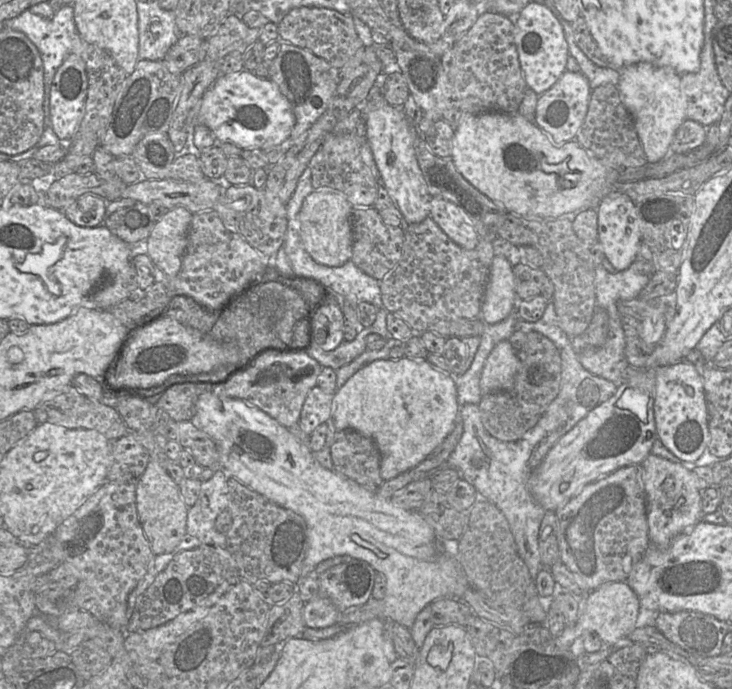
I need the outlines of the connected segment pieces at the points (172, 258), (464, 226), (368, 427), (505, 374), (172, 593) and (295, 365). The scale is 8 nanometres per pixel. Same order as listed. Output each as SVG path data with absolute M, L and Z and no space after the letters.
M184 207L167 210L162 218L155 222L142 245L134 248L143 249L155 266L169 277L175 277L180 270L187 246L192 215Z
M432 197L430 216L440 229L458 246L470 250L479 236L461 208L440 197Z
M402 357L375 360L358 370L334 392L331 418L337 431L356 431L375 443L380 453L380 476L388 481L427 459L454 428L459 410L452 377L434 370L426 360Z
M508 340L499 342L490 352L480 378L481 397L496 391L509 390L515 380L519 360Z
M201 545L176 554L137 599L133 614L124 630L125 633L146 631L158 627L179 614L192 610L210 595L221 581L221 563L214 547Z
M268 350L234 374L221 386L221 393L259 408L289 428L299 422L303 403L310 389L316 386L322 368L305 351Z

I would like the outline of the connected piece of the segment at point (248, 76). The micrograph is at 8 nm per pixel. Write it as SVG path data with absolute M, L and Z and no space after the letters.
M241 70L235 73L220 74L201 99L198 123L207 126L217 141L228 142L241 149L268 148L283 144L290 137L295 125L295 116L289 101L282 95L269 78L259 78L253 72Z

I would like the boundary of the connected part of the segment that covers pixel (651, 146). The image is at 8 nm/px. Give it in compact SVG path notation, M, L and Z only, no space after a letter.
M648 62L628 65L618 71L617 88L621 100L633 118L647 162L656 164L670 154L676 131L687 118L680 75L671 68L655 66Z

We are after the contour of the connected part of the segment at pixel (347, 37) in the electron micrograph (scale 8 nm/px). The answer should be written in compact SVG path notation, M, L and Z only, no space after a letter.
M298 7L290 10L277 24L279 41L306 49L335 68L355 68L363 62L364 48L351 16L319 7Z

